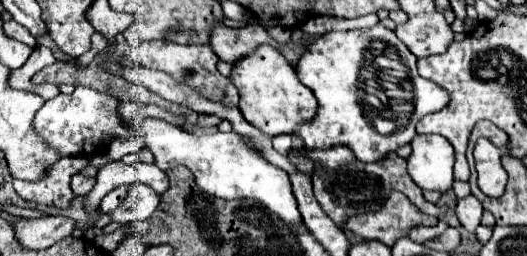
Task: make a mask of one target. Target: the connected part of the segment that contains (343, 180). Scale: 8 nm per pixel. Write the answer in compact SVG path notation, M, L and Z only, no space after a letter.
M334 147L330 151L308 151L306 155L318 163L316 173L312 177L314 195L316 195L318 203L322 205L322 209L326 211L326 215L336 225L340 225L350 215L378 211L394 189L402 191L418 209L422 209L422 213L440 215L440 209L434 203L428 203L422 195L422 189L410 179L408 171L406 171L406 159L398 157L396 153L390 153L388 157L380 159L376 163L358 161L348 147Z

